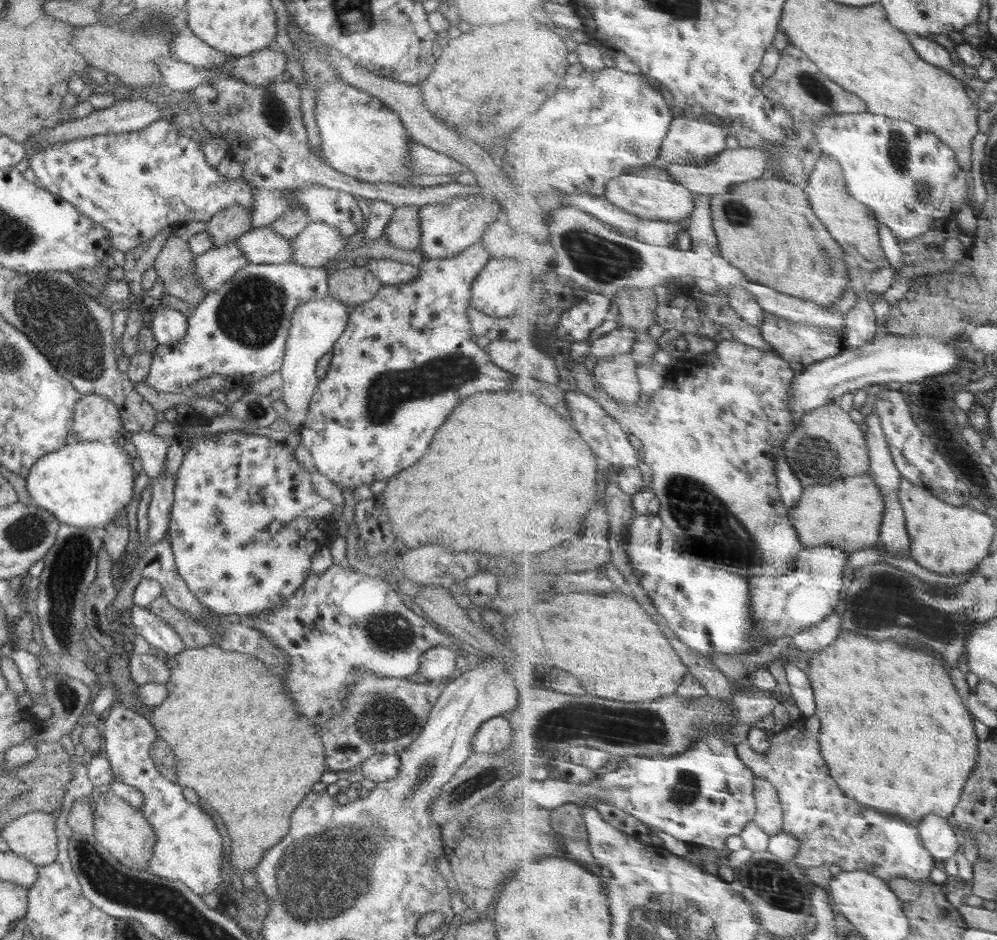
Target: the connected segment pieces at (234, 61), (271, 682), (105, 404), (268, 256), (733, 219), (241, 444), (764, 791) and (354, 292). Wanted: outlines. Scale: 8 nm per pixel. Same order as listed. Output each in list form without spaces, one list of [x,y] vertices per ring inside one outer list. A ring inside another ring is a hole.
[[[273,45],[243,57],[230,57],[223,68],[226,74],[232,74],[250,86],[270,86],[270,82],[286,75],[286,57]]]
[[[206,646],[203,648],[186,648],[181,654],[172,655],[167,657],[168,665],[170,668],[170,679],[166,682],[168,688],[168,695],[158,706],[151,709],[148,718],[150,725],[155,729],[157,738],[162,738],[169,746],[169,750],[174,750],[175,763],[176,763],[176,784],[186,788],[192,788],[194,792],[198,792],[198,796],[202,800],[206,800],[224,820],[226,828],[222,828],[228,842],[227,851],[230,856],[226,856],[232,870],[236,876],[242,874],[248,875],[248,872],[254,874],[257,865],[262,861],[264,853],[272,846],[276,846],[290,828],[290,818],[294,809],[298,806],[299,802],[312,791],[314,784],[320,781],[320,777],[327,770],[325,763],[325,748],[320,738],[318,729],[312,727],[308,722],[300,720],[297,716],[294,702],[290,700],[290,696],[286,694],[286,686],[282,684],[282,678],[276,674],[273,668],[264,666],[257,659],[239,654],[236,652],[226,653],[219,650],[217,646]]]
[[[82,394],[78,398],[72,429],[80,441],[108,441],[123,432],[118,407],[95,394]]]
[[[268,227],[250,229],[235,242],[249,263],[258,265],[284,264],[292,261],[289,241],[278,237]]]
[[[758,179],[734,185],[728,194],[714,195],[712,202],[714,226],[723,257],[741,268],[752,281],[828,308],[833,308],[850,288],[850,271],[846,261],[849,254],[812,210],[810,196],[802,188],[788,180]]]
[[[220,431],[216,435],[202,436],[194,444],[192,436],[190,447],[182,457],[180,467],[176,473],[174,491],[174,504],[170,510],[170,544],[172,554],[176,561],[176,568],[180,577],[186,582],[188,589],[196,596],[202,605],[216,616],[227,618],[228,615],[239,616],[261,613],[262,610],[273,609],[282,605],[306,581],[311,574],[310,562],[320,547],[326,545],[329,536],[330,517],[334,505],[328,499],[320,496],[310,481],[311,475],[304,465],[292,456],[291,446],[288,443],[276,441],[266,436],[248,435],[242,431]]]
[[[768,776],[757,777],[756,792],[758,814],[754,820],[771,836],[785,830],[785,807],[777,786]]]
[[[353,265],[345,270],[338,269],[329,271],[328,294],[348,306],[355,307],[374,298],[378,294],[378,290],[382,288],[382,285],[380,280],[374,276],[374,273],[368,271],[366,267]]]

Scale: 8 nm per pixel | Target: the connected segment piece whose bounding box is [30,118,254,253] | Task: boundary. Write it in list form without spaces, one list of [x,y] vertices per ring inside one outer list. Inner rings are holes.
[[[165,118],[153,121],[146,129],[142,131],[131,131],[130,133],[105,133],[98,136],[90,136],[89,138],[80,138],[79,140],[70,140],[69,142],[60,142],[53,146],[44,147],[36,151],[30,160],[30,168],[36,174],[36,183],[52,194],[58,195],[60,198],[70,202],[76,207],[80,214],[86,215],[92,222],[102,226],[109,235],[111,246],[122,252],[130,251],[139,246],[144,240],[151,240],[162,228],[166,226],[181,228],[188,222],[207,222],[216,213],[220,213],[227,206],[238,205],[244,206],[248,210],[253,210],[254,195],[252,195],[252,185],[248,181],[238,178],[237,180],[229,180],[218,173],[217,168],[213,168],[206,162],[204,156],[204,142],[197,138],[192,132],[180,130],[174,124],[170,124]]]

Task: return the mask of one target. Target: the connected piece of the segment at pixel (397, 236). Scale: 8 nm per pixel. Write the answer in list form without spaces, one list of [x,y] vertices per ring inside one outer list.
[[[395,207],[392,218],[384,229],[387,244],[394,249],[416,251],[421,247],[420,207]]]

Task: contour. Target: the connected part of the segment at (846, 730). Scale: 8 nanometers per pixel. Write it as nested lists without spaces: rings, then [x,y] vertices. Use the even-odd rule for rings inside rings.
[[[842,632],[839,640],[829,648],[822,651],[813,652],[810,662],[810,670],[808,674],[815,690],[816,704],[818,705],[817,716],[822,718],[824,728],[820,734],[820,747],[822,754],[830,764],[832,776],[838,780],[838,785],[846,794],[850,794],[852,798],[858,802],[866,803],[868,806],[882,810],[886,815],[893,815],[906,819],[918,826],[932,814],[942,816],[951,820],[955,810],[961,804],[963,793],[969,784],[970,777],[975,771],[974,766],[978,764],[978,758],[981,758],[981,742],[978,736],[978,728],[976,722],[972,718],[971,710],[968,702],[960,696],[950,672],[946,670],[944,662],[930,656],[928,652],[922,650],[912,650],[912,648],[902,648],[898,642],[894,640],[874,640],[856,632]]]

